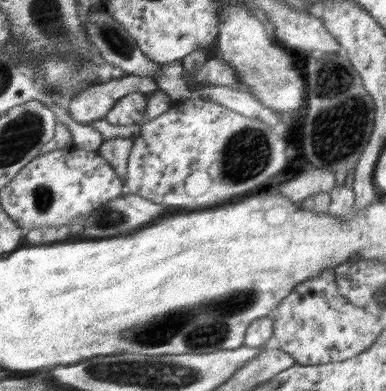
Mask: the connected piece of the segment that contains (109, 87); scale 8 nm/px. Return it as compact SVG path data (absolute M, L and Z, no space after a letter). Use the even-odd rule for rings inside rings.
M124 75L120 80L104 78L101 83L72 97L69 115L78 123L89 124L104 118L125 95L136 91L148 95L158 90L156 82L149 77Z

